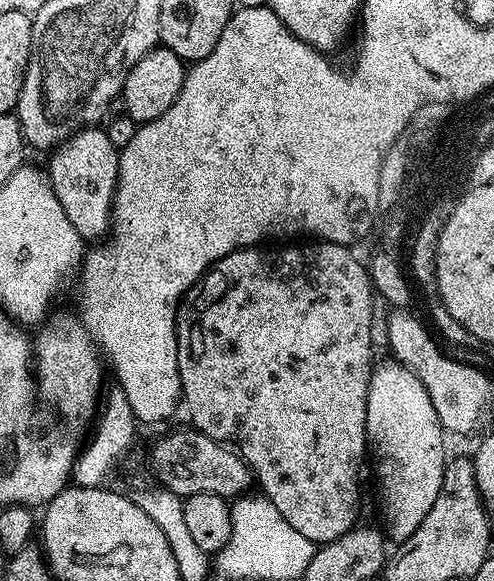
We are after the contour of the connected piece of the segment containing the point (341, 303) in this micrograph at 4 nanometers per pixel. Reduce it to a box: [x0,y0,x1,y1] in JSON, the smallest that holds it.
[177,240,375,544]

